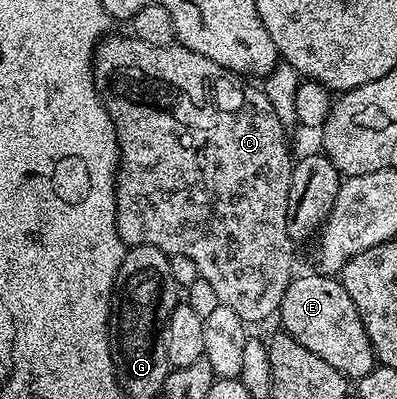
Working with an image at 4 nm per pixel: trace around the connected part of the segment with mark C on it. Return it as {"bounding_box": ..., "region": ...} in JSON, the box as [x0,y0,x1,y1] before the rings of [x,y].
{"bounding_box":[93,36,295,323],"region":[[[132,36],[113,37],[102,37],[97,44],[97,49],[93,51],[93,84],[97,87],[101,103],[115,124],[117,147],[121,149],[121,160],[117,167],[117,212],[115,214],[119,236],[129,248],[154,246],[167,255],[187,256],[198,268],[200,277],[207,280],[211,288],[215,288],[221,305],[231,308],[231,312],[235,312],[235,316],[239,316],[245,323],[261,322],[272,314],[274,317],[280,311],[283,296],[295,277],[295,271],[293,271],[295,241],[288,234],[287,228],[288,193],[291,189],[295,158],[289,155],[289,142],[285,139],[287,126],[276,116],[275,109],[271,108],[271,101],[260,85],[246,80],[242,75],[225,70],[219,64],[215,64],[215,60],[207,60],[207,56],[199,56],[199,52],[191,52],[180,44],[156,46]]]}

